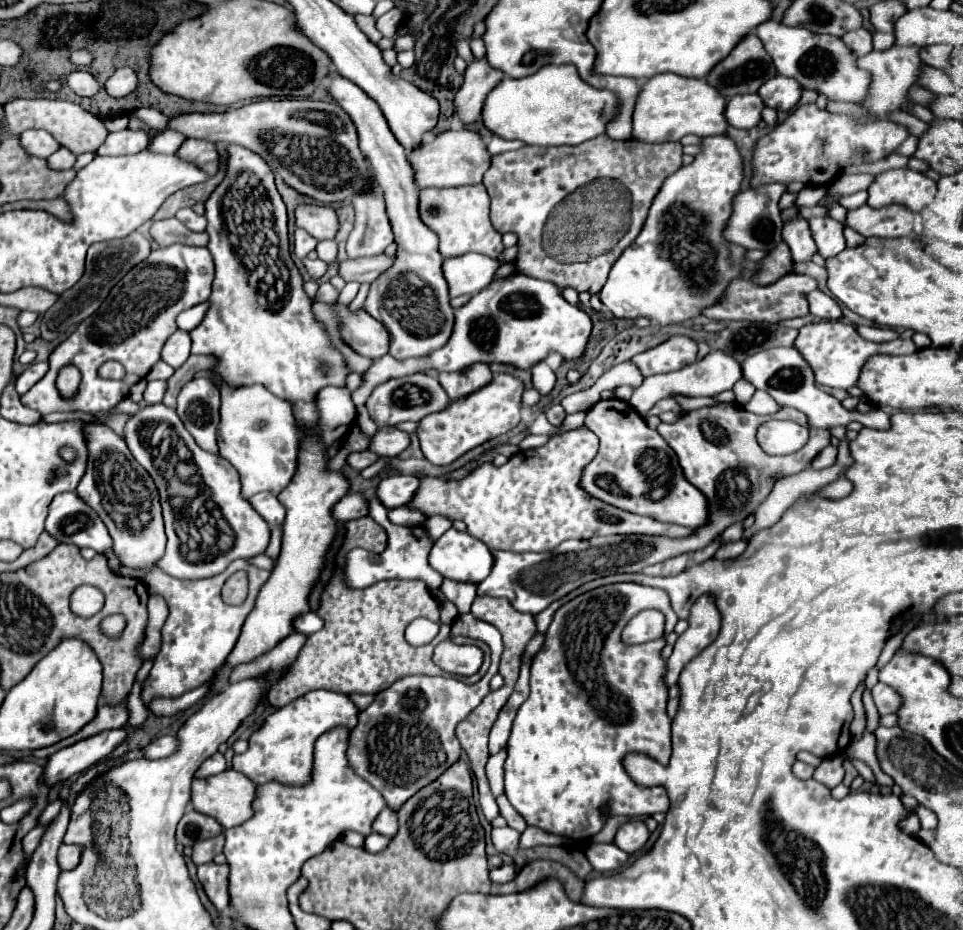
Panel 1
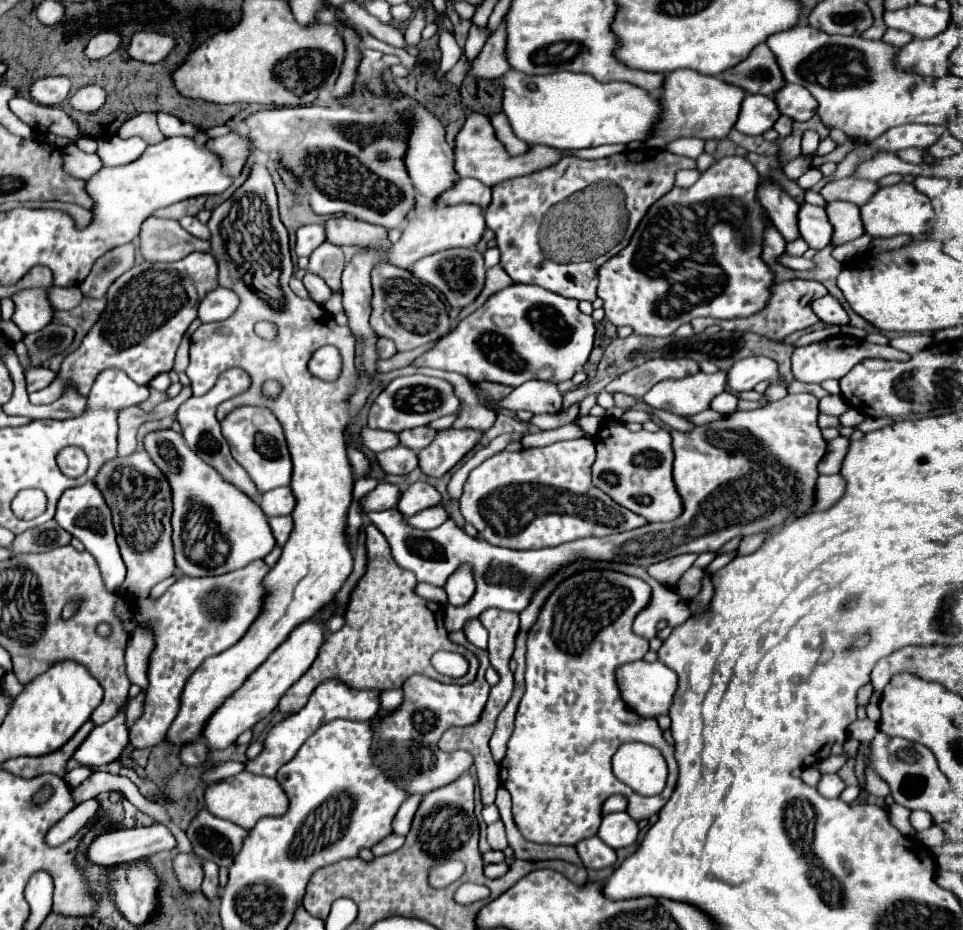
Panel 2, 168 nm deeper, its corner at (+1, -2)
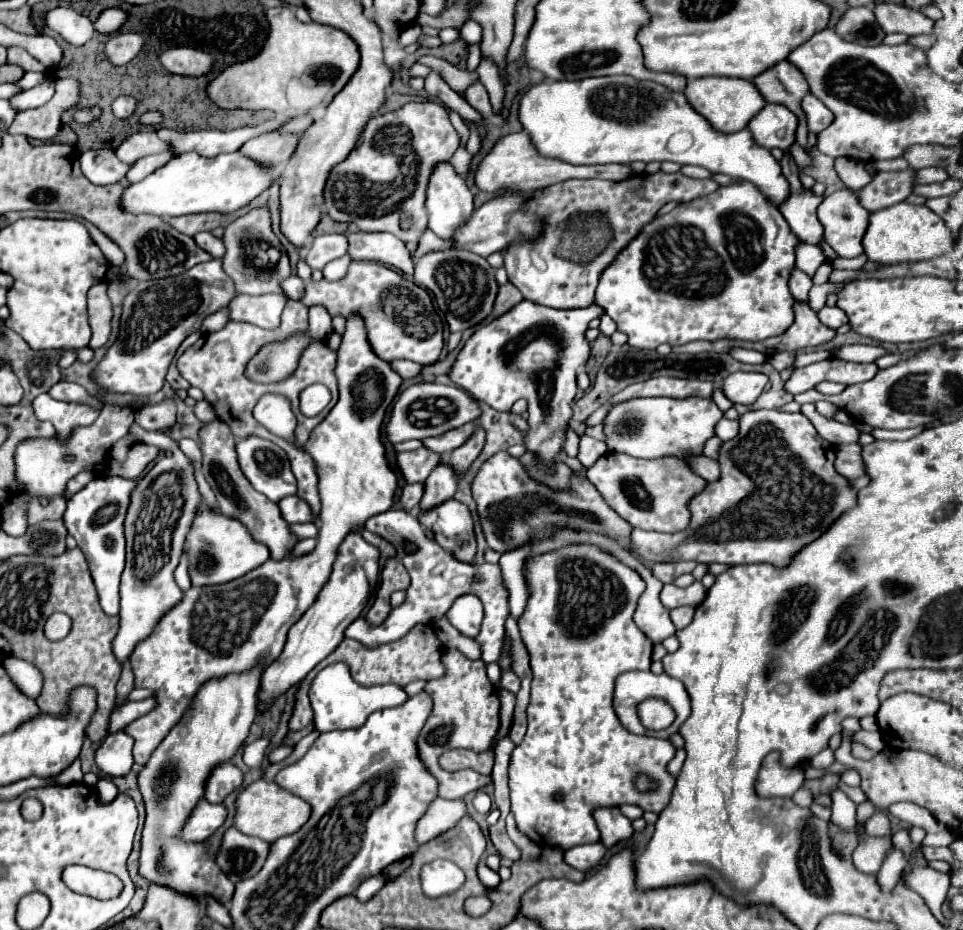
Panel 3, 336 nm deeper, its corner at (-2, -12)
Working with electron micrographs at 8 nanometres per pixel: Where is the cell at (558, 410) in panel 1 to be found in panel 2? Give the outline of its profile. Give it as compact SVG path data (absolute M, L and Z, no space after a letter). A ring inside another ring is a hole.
M581 416L575 420L575 424L585 432L585 436L593 438L597 434L597 430L601 428L603 424L603 418L595 418L595 416Z

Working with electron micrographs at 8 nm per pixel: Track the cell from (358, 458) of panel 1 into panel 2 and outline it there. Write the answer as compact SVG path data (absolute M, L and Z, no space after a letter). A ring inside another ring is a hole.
M397 446L377 454L377 464L385 474L409 474L417 466L417 452Z

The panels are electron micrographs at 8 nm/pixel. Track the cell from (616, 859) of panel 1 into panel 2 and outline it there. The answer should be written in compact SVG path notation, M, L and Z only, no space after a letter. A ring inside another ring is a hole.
M593 836L587 840L581 840L577 846L577 852L585 864L585 868L593 868L593 870L601 870L601 868L609 868L617 862L617 854L613 848L609 848L601 838Z

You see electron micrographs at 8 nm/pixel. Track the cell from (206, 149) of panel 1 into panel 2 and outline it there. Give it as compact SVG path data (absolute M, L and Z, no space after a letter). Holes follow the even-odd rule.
M227 134L227 136L213 138L213 140L209 140L205 144L205 148L215 152L221 158L221 166L223 166L223 170L231 178L239 176L245 160L249 156L249 142L247 142L247 138L237 136L237 134Z

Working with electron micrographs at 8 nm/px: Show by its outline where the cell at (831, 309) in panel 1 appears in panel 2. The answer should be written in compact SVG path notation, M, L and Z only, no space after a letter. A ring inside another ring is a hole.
M827 294L823 298L817 298L811 306L813 306L813 312L817 314L817 318L825 324L835 324L835 326L849 324L847 312L843 310L843 306L831 294Z

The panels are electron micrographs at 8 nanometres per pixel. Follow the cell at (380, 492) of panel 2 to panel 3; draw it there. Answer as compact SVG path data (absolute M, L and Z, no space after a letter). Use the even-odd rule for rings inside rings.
M416 482L416 484L406 484L404 490L402 490L402 496L400 496L400 502L404 506L406 512L410 512L414 506L418 506L420 498L424 494L424 484L422 482Z

